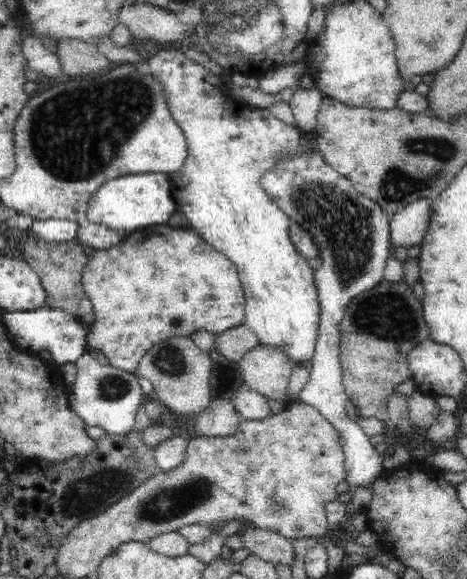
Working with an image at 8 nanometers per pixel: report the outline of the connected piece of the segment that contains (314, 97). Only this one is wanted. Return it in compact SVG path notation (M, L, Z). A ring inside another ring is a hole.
M298 88L294 96L289 100L288 103L295 120L294 126L296 126L301 134L314 132L323 96L323 93L318 89L303 90Z

